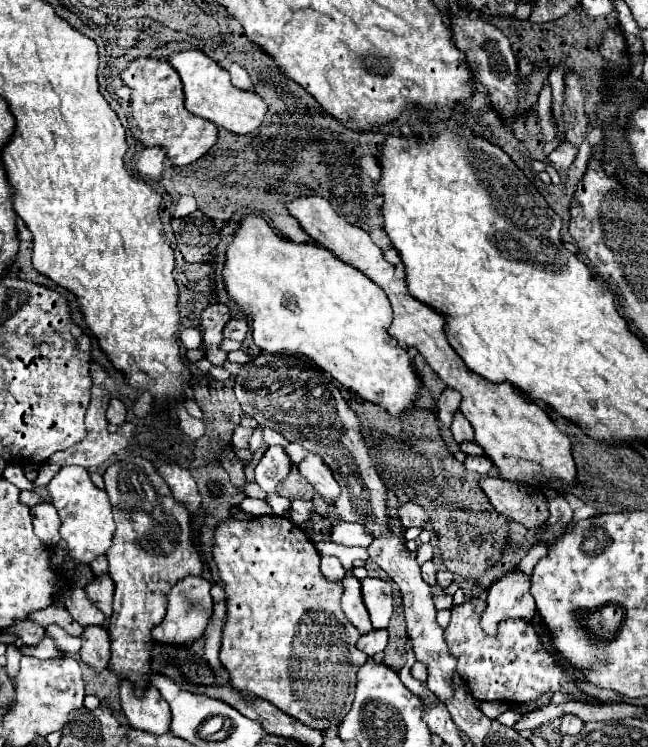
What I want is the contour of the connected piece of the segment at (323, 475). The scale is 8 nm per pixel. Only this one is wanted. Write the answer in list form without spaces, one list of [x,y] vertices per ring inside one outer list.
[[[308,453],[306,459],[298,463],[298,469],[314,485],[314,489],[322,495],[322,499],[328,505],[334,505],[334,501],[338,499],[338,493],[340,493],[340,485],[336,483],[328,465],[318,455]]]

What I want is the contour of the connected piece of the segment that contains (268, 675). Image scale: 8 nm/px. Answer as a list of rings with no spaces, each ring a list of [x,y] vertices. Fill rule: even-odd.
[[[268,515],[268,517],[254,517],[248,521],[242,519],[224,519],[216,525],[214,531],[214,561],[218,565],[218,573],[220,579],[224,581],[224,591],[226,591],[226,623],[222,629],[222,649],[220,649],[220,661],[222,665],[228,669],[230,673],[230,683],[242,691],[248,693],[250,697],[262,697],[266,701],[270,701],[272,705],[276,705],[278,709],[282,709],[284,713],[288,713],[290,717],[302,721],[308,727],[314,729],[328,729],[334,725],[340,725],[342,719],[346,717],[346,713],[352,707],[352,699],[354,699],[354,685],[356,685],[356,673],[358,669],[368,661],[368,655],[362,653],[360,649],[356,649],[356,641],[360,637],[360,633],[354,629],[354,625],[350,625],[350,621],[346,619],[344,611],[340,609],[340,597],[342,597],[342,583],[340,581],[330,581],[322,575],[320,571],[320,553],[316,551],[312,539],[308,537],[308,533],[304,529],[300,529],[298,525],[294,525],[290,519],[286,517],[276,517],[276,515]]]

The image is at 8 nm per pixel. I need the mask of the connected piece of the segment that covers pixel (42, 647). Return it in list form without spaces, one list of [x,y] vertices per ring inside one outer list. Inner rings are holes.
[[[46,635],[44,641],[40,641],[40,645],[20,647],[20,653],[26,656],[38,657],[38,659],[52,659],[56,655],[62,655],[62,651],[56,647],[56,643]]]

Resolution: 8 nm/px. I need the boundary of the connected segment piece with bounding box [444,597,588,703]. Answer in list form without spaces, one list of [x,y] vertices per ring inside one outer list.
[[[470,599],[464,601],[462,605],[454,605],[452,611],[452,619],[444,631],[450,655],[456,657],[456,665],[458,665],[458,673],[464,677],[466,687],[470,689],[474,699],[480,701],[504,701],[504,703],[528,703],[528,701],[536,701],[540,695],[544,693],[562,693],[564,697],[574,697],[574,701],[578,703],[588,703],[588,695],[576,685],[576,677],[570,673],[574,669],[568,669],[564,665],[560,665],[560,661],[556,659],[558,653],[550,653],[542,641],[542,635],[536,631],[532,621],[522,621],[522,619],[510,619],[510,621],[500,621],[498,623],[498,633],[496,635],[488,635],[484,633],[482,625],[480,625],[480,617],[482,611],[486,609],[486,601],[484,599]]]

